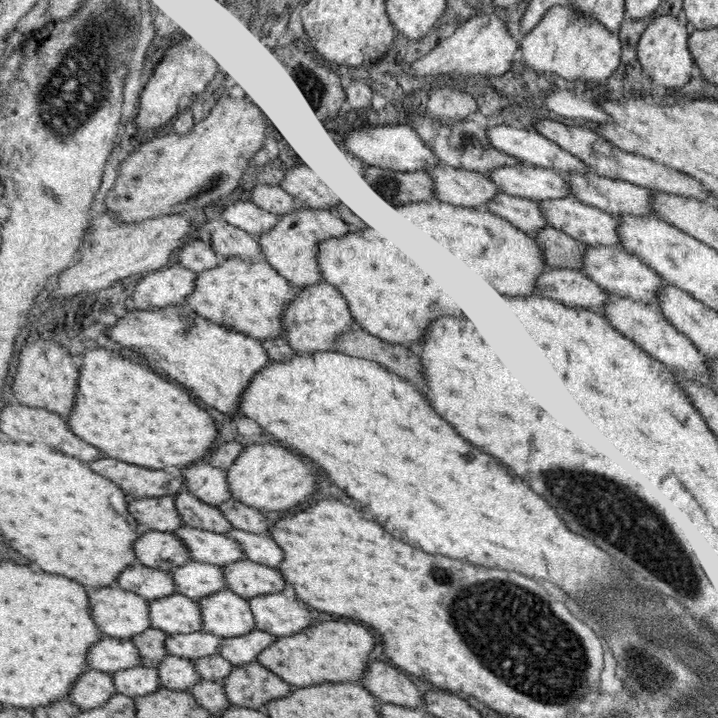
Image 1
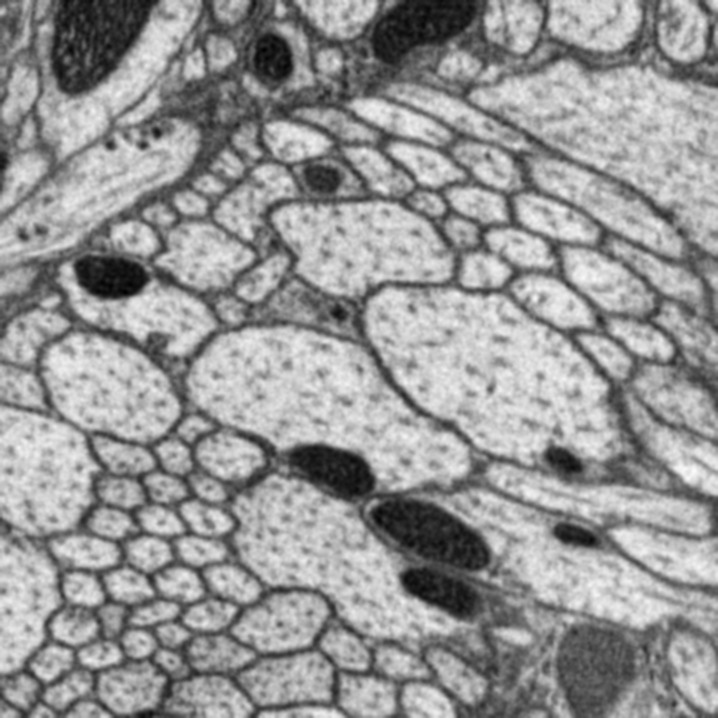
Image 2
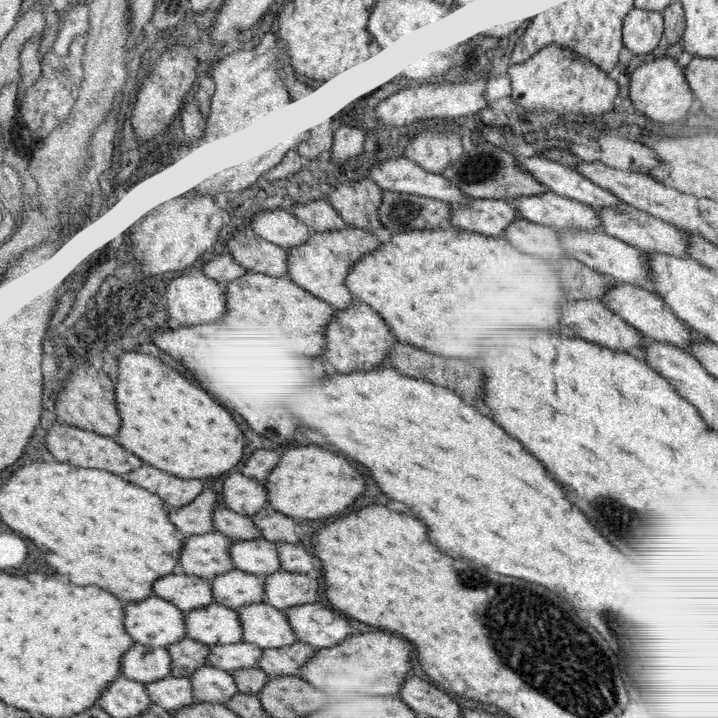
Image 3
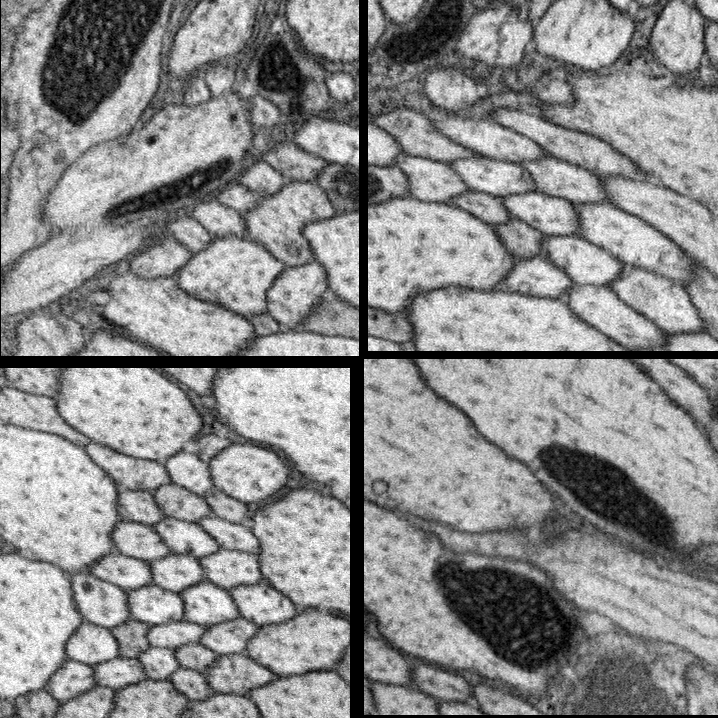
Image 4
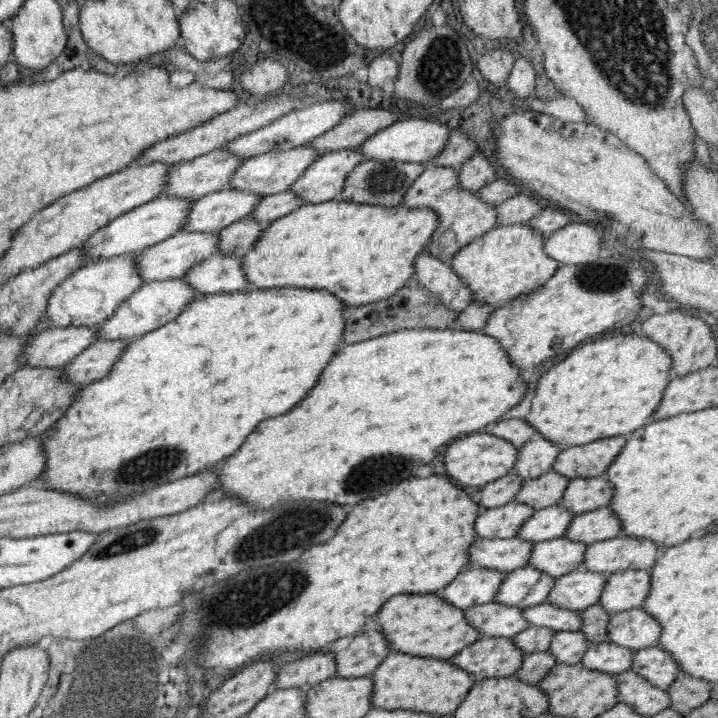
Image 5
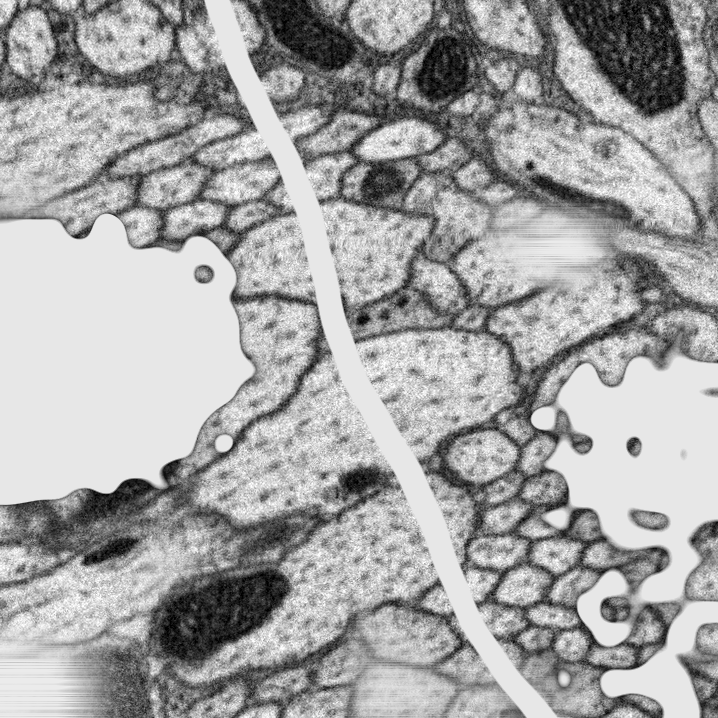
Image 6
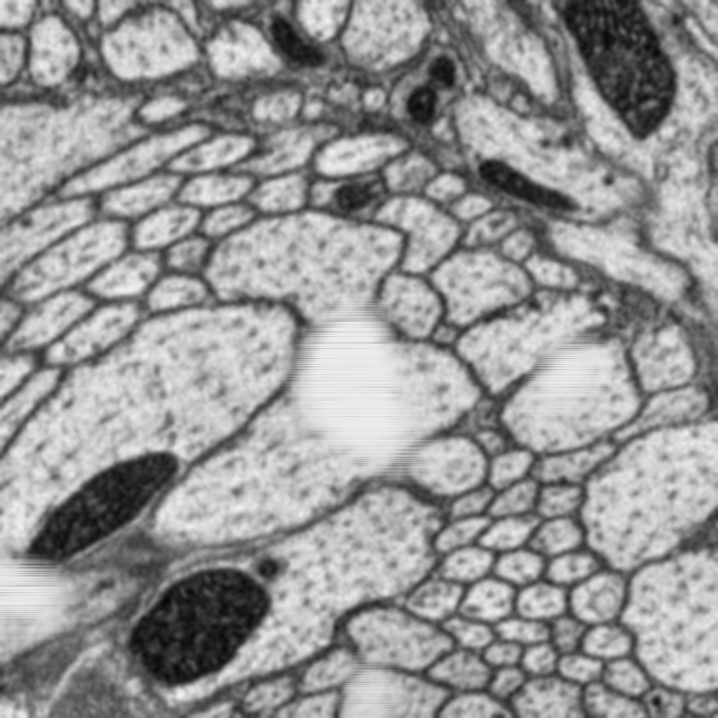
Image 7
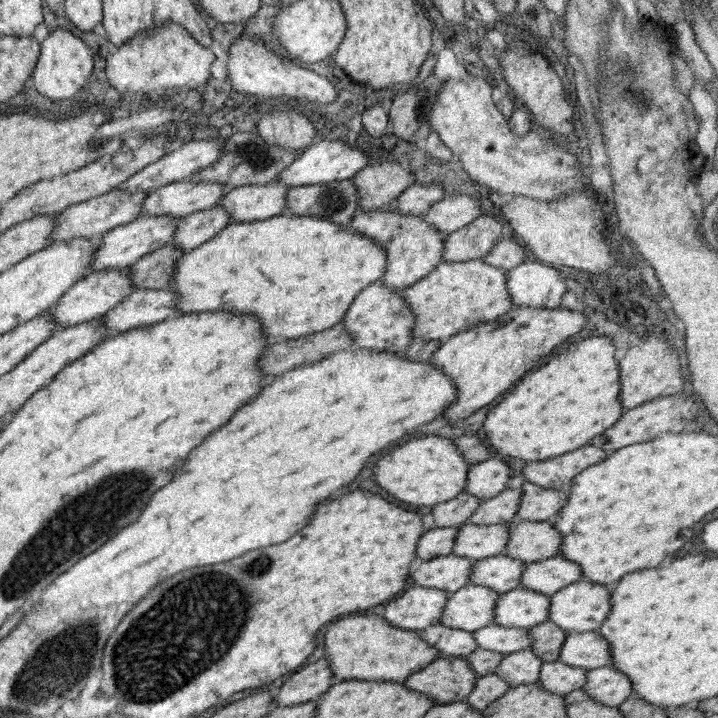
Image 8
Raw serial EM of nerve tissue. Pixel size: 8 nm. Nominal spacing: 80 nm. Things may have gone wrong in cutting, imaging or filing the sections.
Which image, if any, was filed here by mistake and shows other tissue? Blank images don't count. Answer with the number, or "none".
none

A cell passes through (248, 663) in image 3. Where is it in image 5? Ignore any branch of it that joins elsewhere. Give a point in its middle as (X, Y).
(544, 615)

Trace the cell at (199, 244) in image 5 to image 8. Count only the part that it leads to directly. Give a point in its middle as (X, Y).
(92, 297)

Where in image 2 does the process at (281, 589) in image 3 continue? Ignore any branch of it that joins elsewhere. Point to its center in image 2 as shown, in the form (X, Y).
(192, 551)

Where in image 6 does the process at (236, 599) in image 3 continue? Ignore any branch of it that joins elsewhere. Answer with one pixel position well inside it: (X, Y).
(557, 554)

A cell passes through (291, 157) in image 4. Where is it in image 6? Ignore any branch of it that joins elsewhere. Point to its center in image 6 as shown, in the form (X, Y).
(445, 159)

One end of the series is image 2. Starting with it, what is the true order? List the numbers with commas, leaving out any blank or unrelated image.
2, 5, 6, 4, 7, 1, 8, 3

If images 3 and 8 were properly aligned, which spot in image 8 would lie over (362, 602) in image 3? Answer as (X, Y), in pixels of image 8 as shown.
(362, 591)

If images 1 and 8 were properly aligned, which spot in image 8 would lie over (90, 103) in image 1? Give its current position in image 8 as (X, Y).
(614, 91)

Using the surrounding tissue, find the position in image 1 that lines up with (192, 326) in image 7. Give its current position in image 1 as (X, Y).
(538, 314)

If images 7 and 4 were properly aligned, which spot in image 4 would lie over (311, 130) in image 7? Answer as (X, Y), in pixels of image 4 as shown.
(414, 122)

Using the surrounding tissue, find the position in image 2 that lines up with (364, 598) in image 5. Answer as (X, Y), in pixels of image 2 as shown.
(353, 598)

